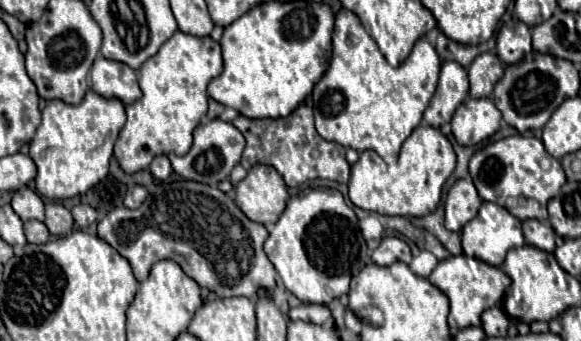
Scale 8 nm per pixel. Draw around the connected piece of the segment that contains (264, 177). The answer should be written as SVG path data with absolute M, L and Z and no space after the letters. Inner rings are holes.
M269 165L253 167L235 187L237 207L257 223L275 223L283 213L289 193L281 175Z

